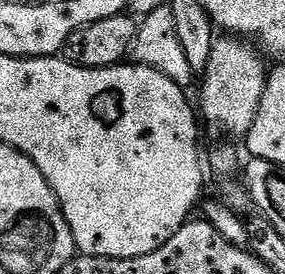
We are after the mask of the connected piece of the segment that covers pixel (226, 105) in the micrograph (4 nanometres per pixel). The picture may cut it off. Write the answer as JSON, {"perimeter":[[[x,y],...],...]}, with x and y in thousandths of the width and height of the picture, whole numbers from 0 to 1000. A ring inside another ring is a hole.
{"perimeter":[[[754,135],[744,204],[730,204],[723,255],[702,277],[709,299],[702,416],[716,445],[723,427],[730,456],[754,460],[779,489],[811,489],[835,507],[874,482],[884,467],[884,438],[898,438],[905,383],[933,318],[940,241],[919,230],[916,208],[923,212],[923,201],[860,135]]]}

